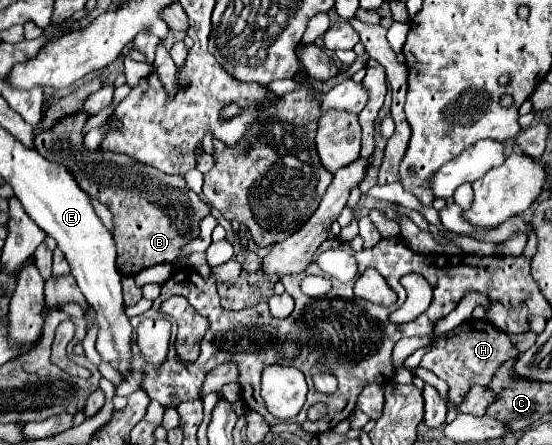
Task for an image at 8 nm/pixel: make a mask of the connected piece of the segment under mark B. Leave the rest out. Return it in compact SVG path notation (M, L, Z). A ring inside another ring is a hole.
M89 113L63 119L51 131L35 137L35 151L47 161L65 165L79 187L109 207L113 215L113 237L117 243L117 267L123 275L137 275L141 270L159 263L171 263L177 269L187 261L179 261L181 249L199 237L199 223L209 215L209 205L195 195L181 175L167 175L137 159L103 149L87 149L83 145L83 127ZM121 197L131 197L121 205Z

